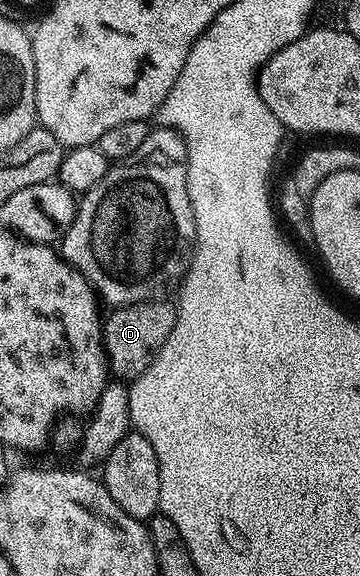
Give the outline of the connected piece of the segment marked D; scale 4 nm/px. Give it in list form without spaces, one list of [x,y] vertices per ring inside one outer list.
[[[154,300],[140,302],[134,306],[119,306],[113,314],[104,319],[101,340],[105,343],[105,357],[109,359],[112,377],[117,380],[132,380],[139,377],[148,368],[159,348],[171,336],[171,328],[175,328],[177,311],[172,301]]]

